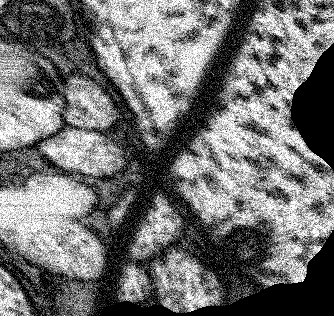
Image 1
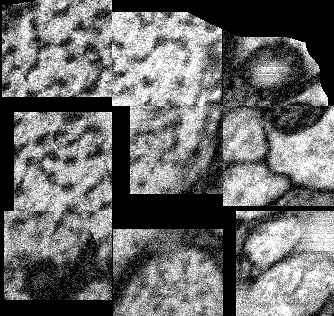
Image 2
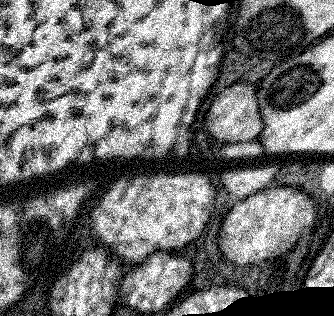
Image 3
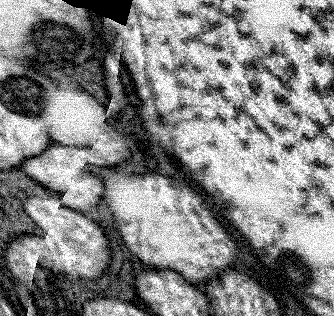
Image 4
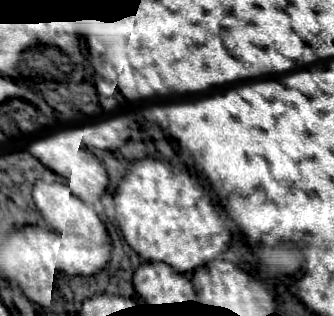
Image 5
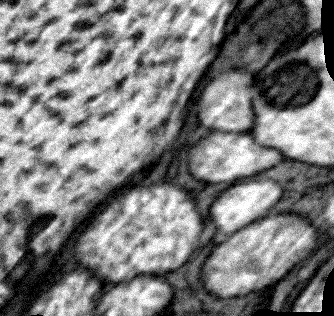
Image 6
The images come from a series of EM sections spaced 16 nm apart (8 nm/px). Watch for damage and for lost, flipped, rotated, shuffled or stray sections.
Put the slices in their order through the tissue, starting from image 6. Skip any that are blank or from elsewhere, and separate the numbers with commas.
6, 2, 5, 3, 4, 1

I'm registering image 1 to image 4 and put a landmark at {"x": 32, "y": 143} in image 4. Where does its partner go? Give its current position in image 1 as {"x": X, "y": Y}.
{"x": 48, "y": 125}

